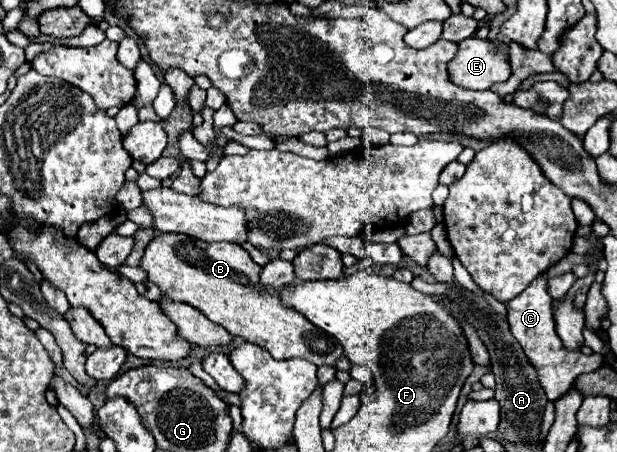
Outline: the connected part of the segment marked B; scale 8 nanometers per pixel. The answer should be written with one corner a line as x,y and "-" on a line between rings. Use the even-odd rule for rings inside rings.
158,233
146,247
144,257
140,261
140,267
148,273
148,279
156,283
162,293
172,301
182,301
192,307
198,307
210,321
222,325
228,333
242,337
246,341
252,341
254,345
260,345
266,349
274,359
292,359
300,357
306,361
312,361
314,365
334,365
344,353
342,347
332,335
320,331
316,325
312,325
304,315
292,311
290,307
284,307
280,303
280,291
272,287
260,287
260,271
262,267
256,265
248,251
244,251
240,245
232,243
206,243
200,239
192,239
188,235
178,233

